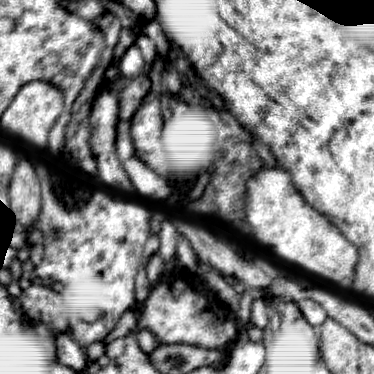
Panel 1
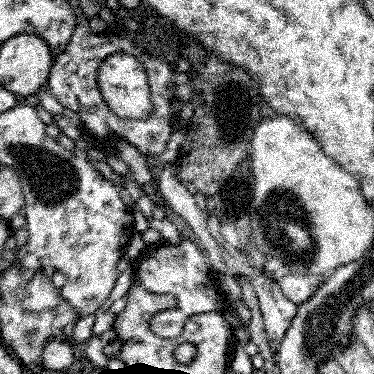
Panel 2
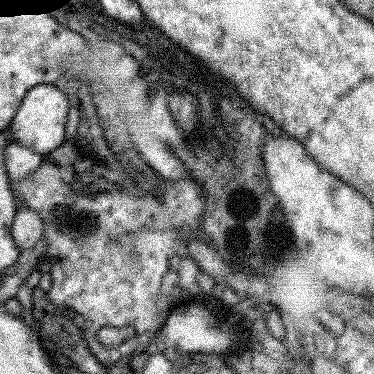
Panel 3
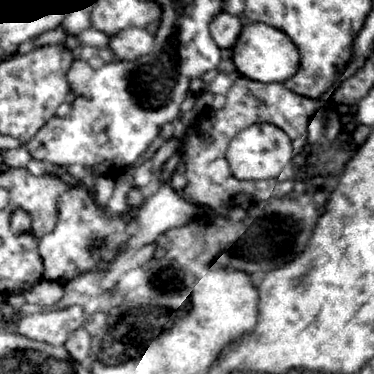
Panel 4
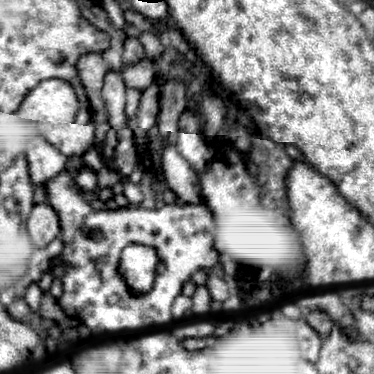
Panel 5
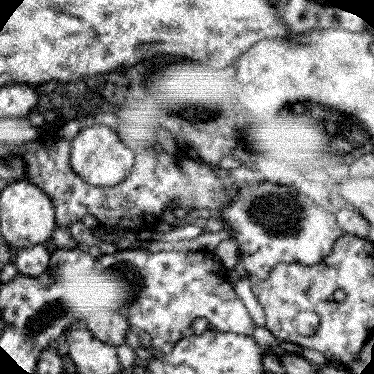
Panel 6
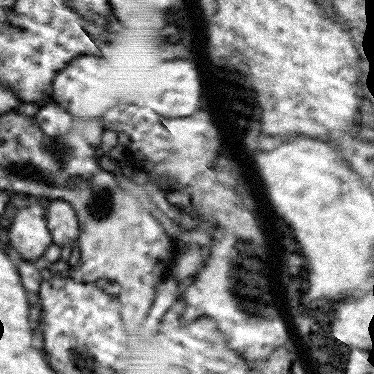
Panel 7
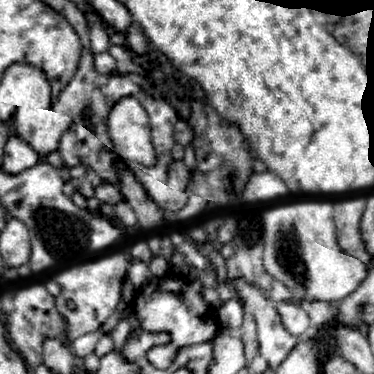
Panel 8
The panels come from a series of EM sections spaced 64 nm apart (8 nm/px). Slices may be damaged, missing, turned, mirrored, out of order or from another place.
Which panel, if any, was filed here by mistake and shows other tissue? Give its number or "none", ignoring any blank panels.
none

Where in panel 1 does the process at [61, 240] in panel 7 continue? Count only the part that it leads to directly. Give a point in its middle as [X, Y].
[25, 191]

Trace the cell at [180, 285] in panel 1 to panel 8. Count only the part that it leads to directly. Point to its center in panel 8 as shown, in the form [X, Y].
[179, 307]

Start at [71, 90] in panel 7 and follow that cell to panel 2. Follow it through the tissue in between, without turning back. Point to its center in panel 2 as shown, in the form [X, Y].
[23, 68]

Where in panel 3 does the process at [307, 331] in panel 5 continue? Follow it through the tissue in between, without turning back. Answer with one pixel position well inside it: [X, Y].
[322, 345]

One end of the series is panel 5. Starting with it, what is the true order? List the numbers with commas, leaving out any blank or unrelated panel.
5, 3, 1, 8, 2, 4, 6, 7

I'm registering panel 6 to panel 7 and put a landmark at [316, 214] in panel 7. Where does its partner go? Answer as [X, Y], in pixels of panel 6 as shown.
[314, 76]

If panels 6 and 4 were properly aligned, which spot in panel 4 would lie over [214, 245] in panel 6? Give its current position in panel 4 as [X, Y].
[118, 178]

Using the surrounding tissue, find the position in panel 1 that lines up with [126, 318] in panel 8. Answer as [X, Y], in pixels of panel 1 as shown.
[138, 321]

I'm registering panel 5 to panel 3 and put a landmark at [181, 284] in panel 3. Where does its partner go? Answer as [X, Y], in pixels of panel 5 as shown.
[190, 307]

